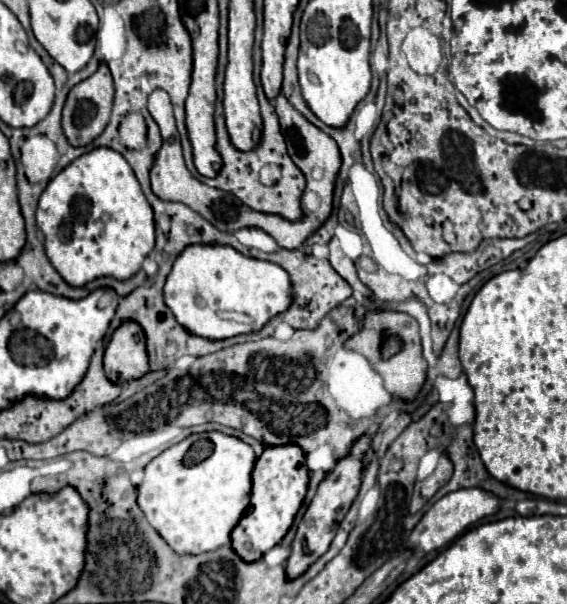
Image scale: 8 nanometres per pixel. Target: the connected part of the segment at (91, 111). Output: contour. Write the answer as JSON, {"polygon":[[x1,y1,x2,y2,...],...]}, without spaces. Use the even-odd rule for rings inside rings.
{"polygon":[[102,61,100,67,96,69,96,73,90,75,88,79,80,81,78,85,74,85,66,97,66,105,64,105,64,113,62,113,62,129,74,147,88,145,94,137,98,137,104,131,106,123,110,121,112,101,114,101,114,83,112,83,108,65]]}

